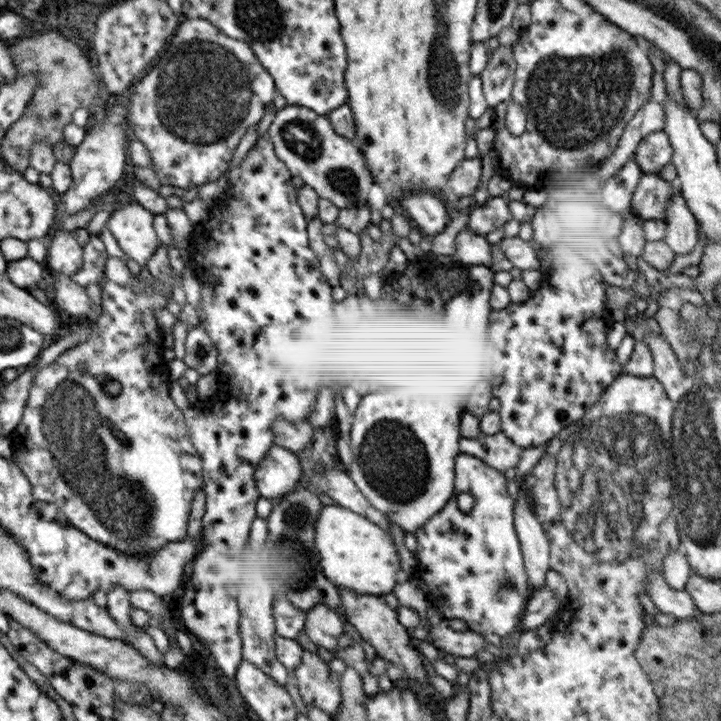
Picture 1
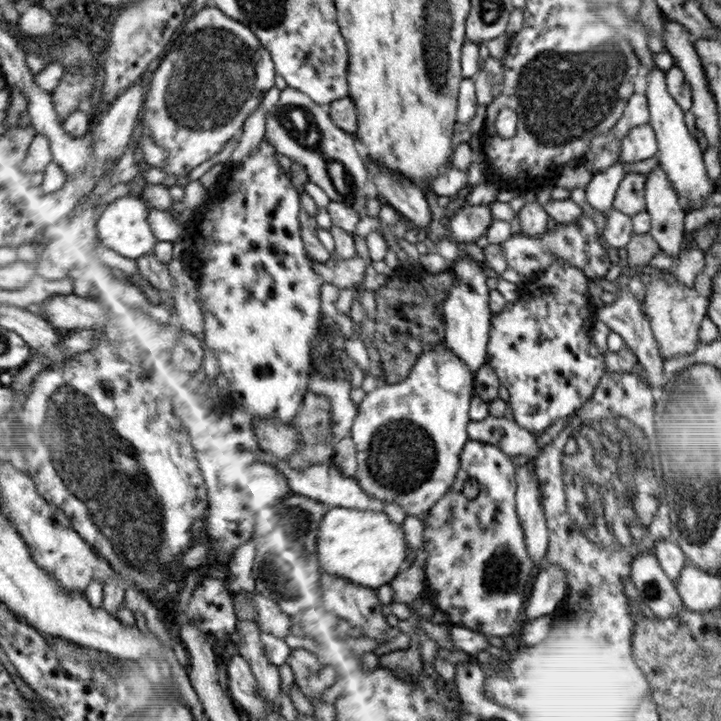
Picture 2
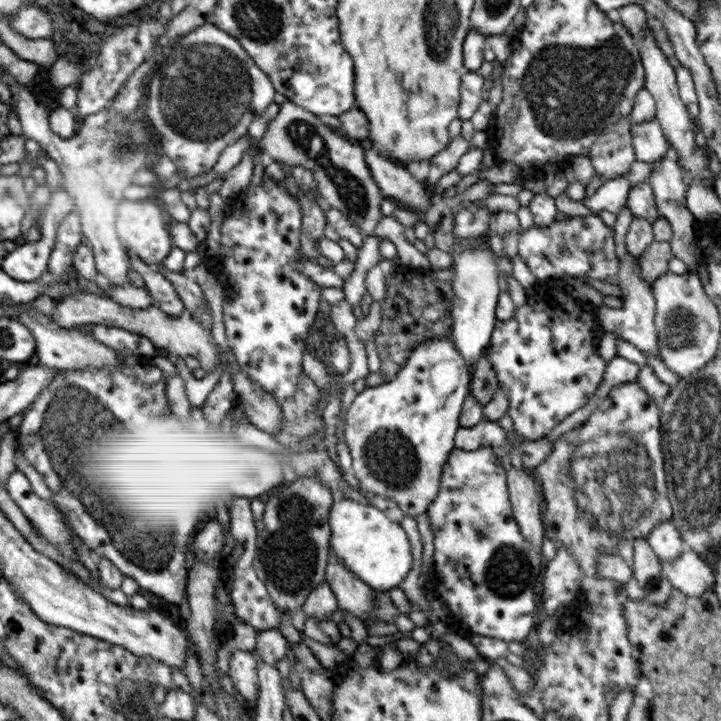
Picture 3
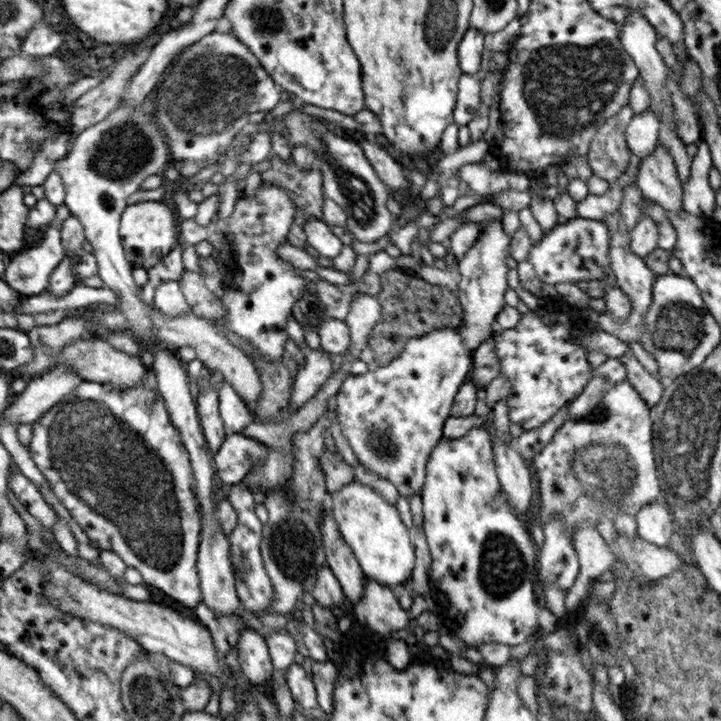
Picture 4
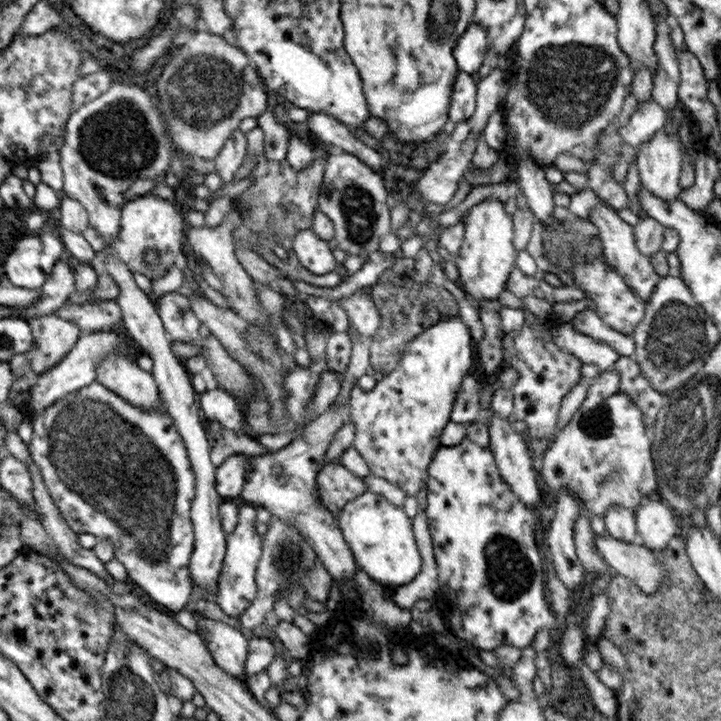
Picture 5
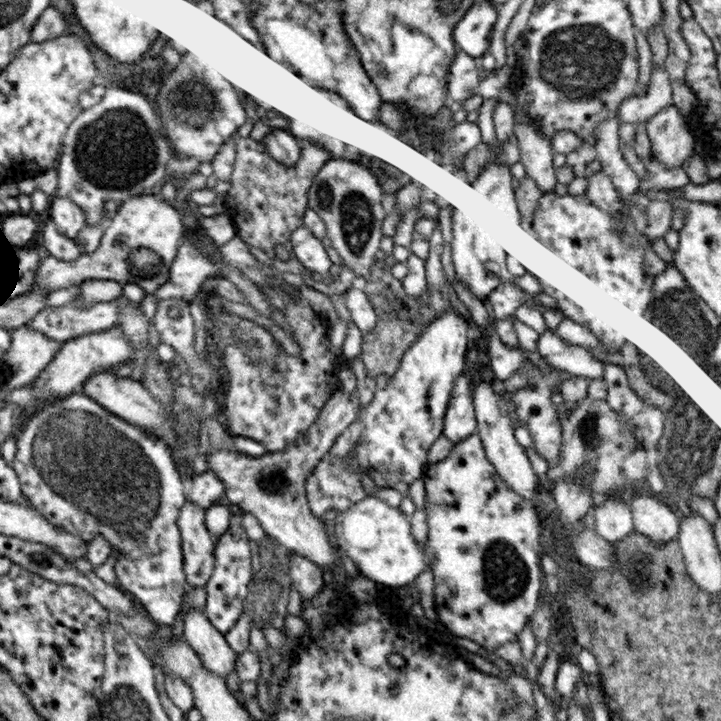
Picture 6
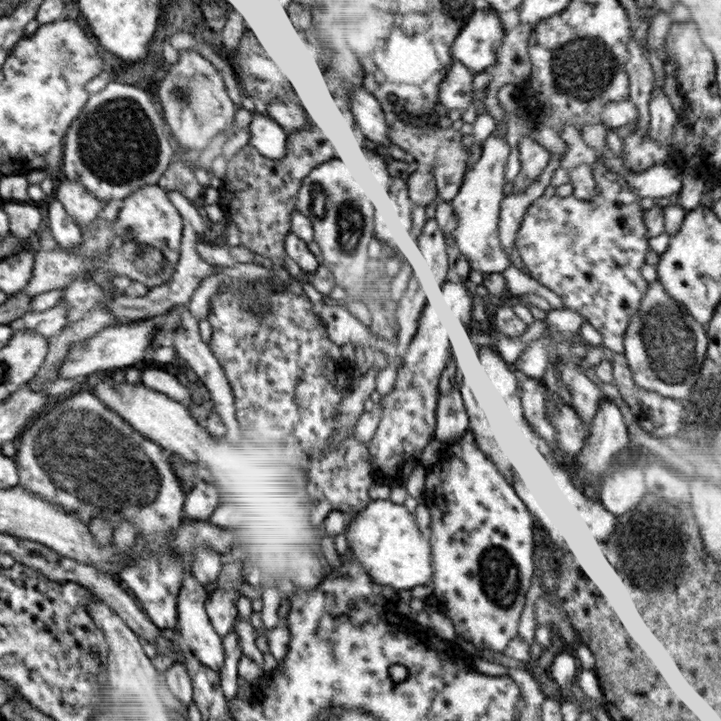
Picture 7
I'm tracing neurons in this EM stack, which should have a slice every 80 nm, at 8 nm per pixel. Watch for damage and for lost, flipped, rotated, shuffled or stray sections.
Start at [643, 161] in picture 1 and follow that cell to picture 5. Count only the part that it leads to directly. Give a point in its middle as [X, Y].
[649, 119]

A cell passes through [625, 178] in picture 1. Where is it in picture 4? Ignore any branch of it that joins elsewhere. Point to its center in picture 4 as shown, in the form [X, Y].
[593, 207]

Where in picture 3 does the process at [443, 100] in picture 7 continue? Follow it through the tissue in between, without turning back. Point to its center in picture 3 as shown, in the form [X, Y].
[473, 95]

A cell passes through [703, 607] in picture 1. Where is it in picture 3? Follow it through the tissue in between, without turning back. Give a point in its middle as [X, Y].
[691, 575]

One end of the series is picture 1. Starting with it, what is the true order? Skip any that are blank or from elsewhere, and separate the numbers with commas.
1, 2, 3, 4, 5, 6, 7

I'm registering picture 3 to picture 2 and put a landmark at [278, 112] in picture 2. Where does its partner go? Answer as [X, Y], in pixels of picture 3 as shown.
[279, 127]

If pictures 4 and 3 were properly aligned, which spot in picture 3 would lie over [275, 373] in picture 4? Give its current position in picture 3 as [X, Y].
[282, 393]

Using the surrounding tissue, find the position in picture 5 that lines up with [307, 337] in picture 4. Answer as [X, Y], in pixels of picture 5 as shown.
[312, 359]

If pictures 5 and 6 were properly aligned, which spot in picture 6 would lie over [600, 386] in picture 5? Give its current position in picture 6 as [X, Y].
[595, 394]

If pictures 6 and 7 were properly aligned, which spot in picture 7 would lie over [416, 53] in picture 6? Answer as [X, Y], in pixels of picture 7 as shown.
[416, 69]

